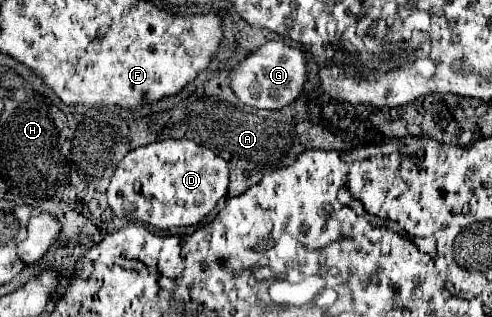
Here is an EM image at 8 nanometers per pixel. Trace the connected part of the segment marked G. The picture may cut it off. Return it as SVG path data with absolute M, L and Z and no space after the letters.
M270 41L262 45L256 53L246 57L232 73L230 85L236 97L256 109L282 109L284 105L298 99L306 85L306 55L298 47L290 47L284 41Z

